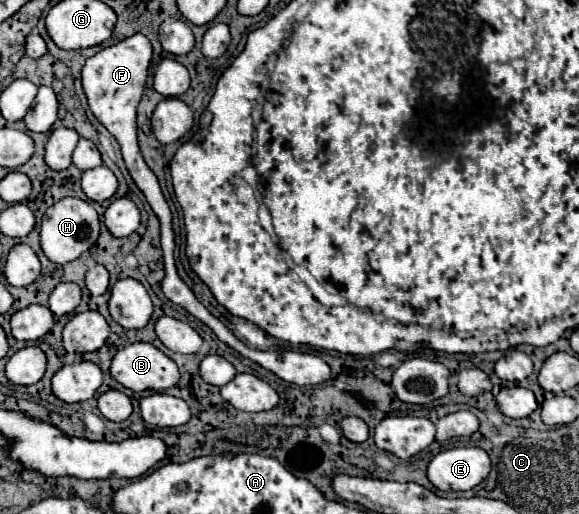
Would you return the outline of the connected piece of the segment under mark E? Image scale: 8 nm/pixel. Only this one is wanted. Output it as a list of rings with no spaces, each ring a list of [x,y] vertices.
[[[450,448],[432,458],[428,478],[438,490],[464,492],[486,480],[490,470],[490,456],[482,448]]]

